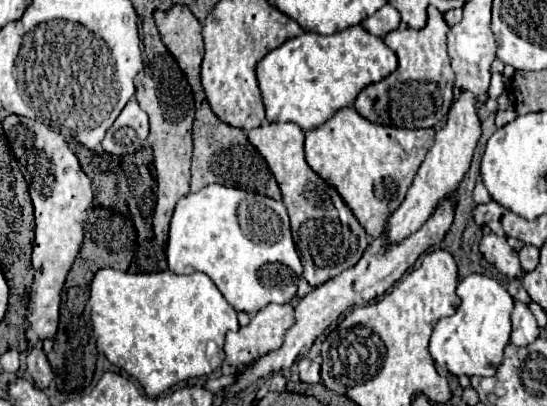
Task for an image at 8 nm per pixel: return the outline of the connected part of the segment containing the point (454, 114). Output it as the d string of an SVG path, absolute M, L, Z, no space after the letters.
M462 91L460 97L450 107L446 121L436 131L434 145L428 151L424 163L420 165L420 169L406 193L406 199L402 201L402 205L392 213L392 217L386 223L386 231L384 231L386 245L396 245L396 243L404 241L408 235L416 233L432 217L432 213L436 211L440 201L444 201L456 193L464 175L470 169L470 161L472 161L474 149L476 149L476 143L480 139L480 131L482 129L480 129L476 97L472 97L472 93L468 93L468 91Z

